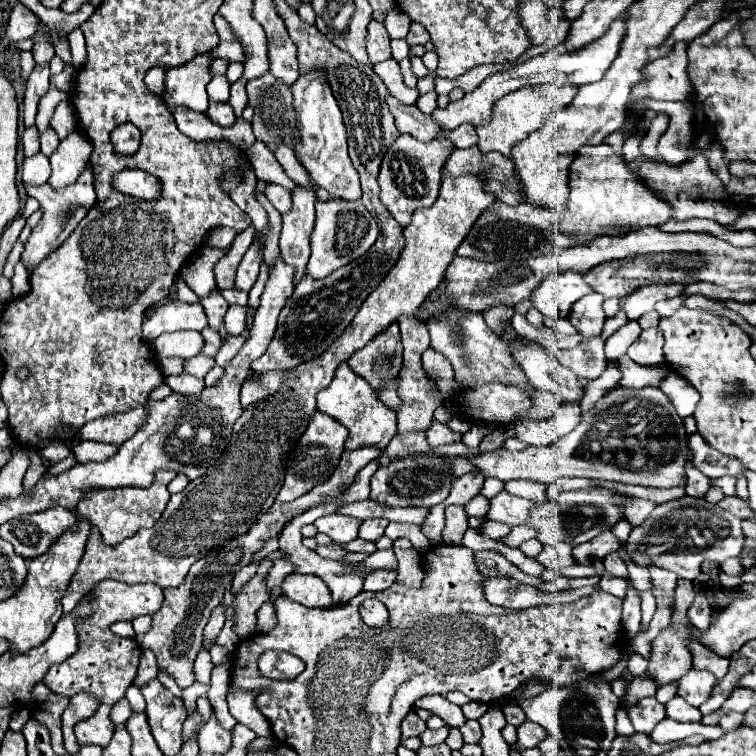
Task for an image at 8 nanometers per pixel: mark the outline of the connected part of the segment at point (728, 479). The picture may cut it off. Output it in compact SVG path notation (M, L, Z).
M721 476L717 480L711 480L711 486L719 486L725 496L733 496L735 494L735 478L733 476Z

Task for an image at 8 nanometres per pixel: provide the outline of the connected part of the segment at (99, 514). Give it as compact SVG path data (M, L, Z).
M159 470L155 474L155 482L149 488L115 488L115 490L93 490L87 494L75 508L79 520L87 520L89 524L97 526L105 544L115 546L125 538L133 536L141 528L151 528L163 514L171 494L167 492L167 484L177 474L171 470Z

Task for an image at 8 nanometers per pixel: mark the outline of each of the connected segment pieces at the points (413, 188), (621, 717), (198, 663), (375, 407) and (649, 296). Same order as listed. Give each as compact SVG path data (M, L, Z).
M399 136L383 156L377 184L379 184L379 198L391 216L401 224L407 226L411 222L411 214L421 206L431 206L439 194L441 182L441 168L449 154L453 152L453 144L447 140L431 140L419 142L413 136Z
M619 708L617 710L617 734L621 734L621 736L631 736L635 730L633 730L633 726L631 726L631 722L629 722L629 718L627 718L627 712L623 710L623 708Z
M199 652L197 654L197 660L195 660L195 682L209 684L211 670L213 670L213 664L211 664L209 652Z
M339 364L333 382L317 394L317 408L321 412L329 414L331 418L339 420L349 430L345 450L357 450L357 448L363 448L363 446L375 446L379 450L385 450L387 444L391 442L391 438L397 432L395 412L385 408L377 400L371 384L365 378L351 372L351 368L347 364Z
M669 282L669 284L647 284L647 286L639 288L637 292L633 292L633 296L627 298L623 310L625 310L629 320L637 320L643 314L651 312L657 300L673 298L673 296L681 294L683 288L685 288L685 284L675 284L675 282Z

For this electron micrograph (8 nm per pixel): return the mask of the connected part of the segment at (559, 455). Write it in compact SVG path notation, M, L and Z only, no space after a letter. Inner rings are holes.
M651 386L641 390L609 390L595 404L595 408L583 416L581 424L573 432L549 446L529 446L519 452L497 448L493 452L457 458L471 462L473 470L481 472L485 478L499 478L501 482L533 480L551 484L561 478L561 474L569 474L619 482L627 480L629 484L639 484L641 480L649 480L649 484L667 484L653 488L673 488L687 484L687 432L683 428L683 420L677 416L667 396L659 388ZM607 452L613 454L613 460L601 458Z

